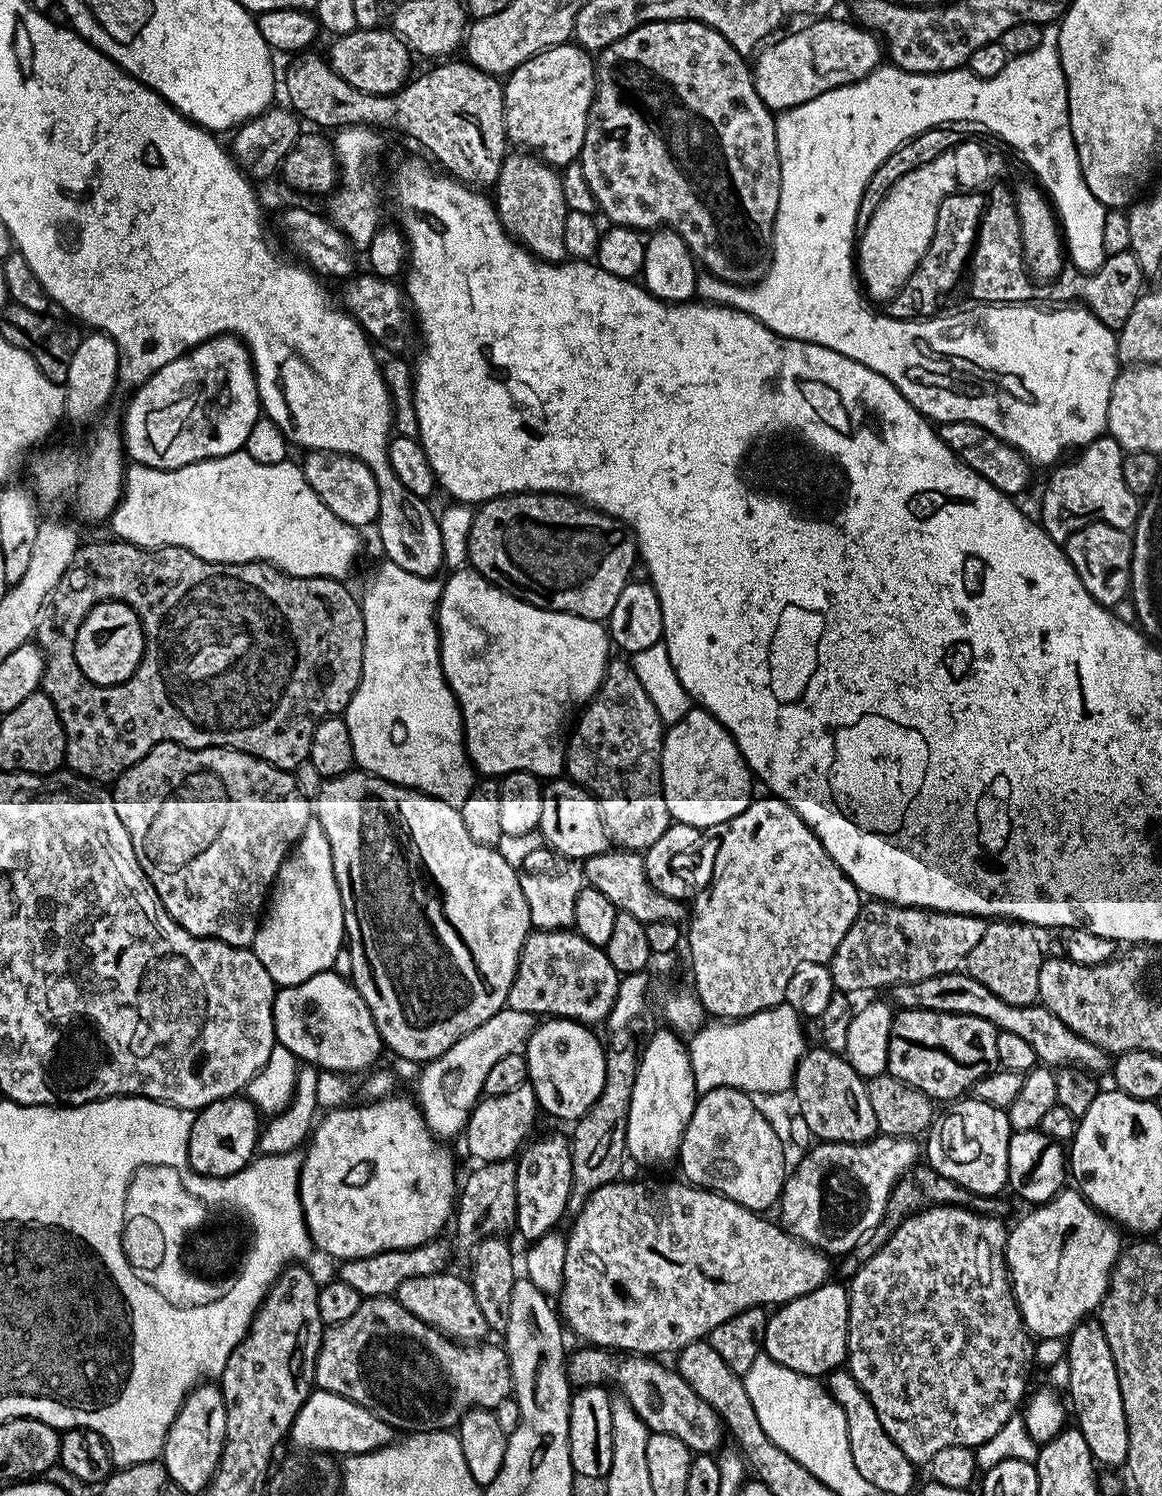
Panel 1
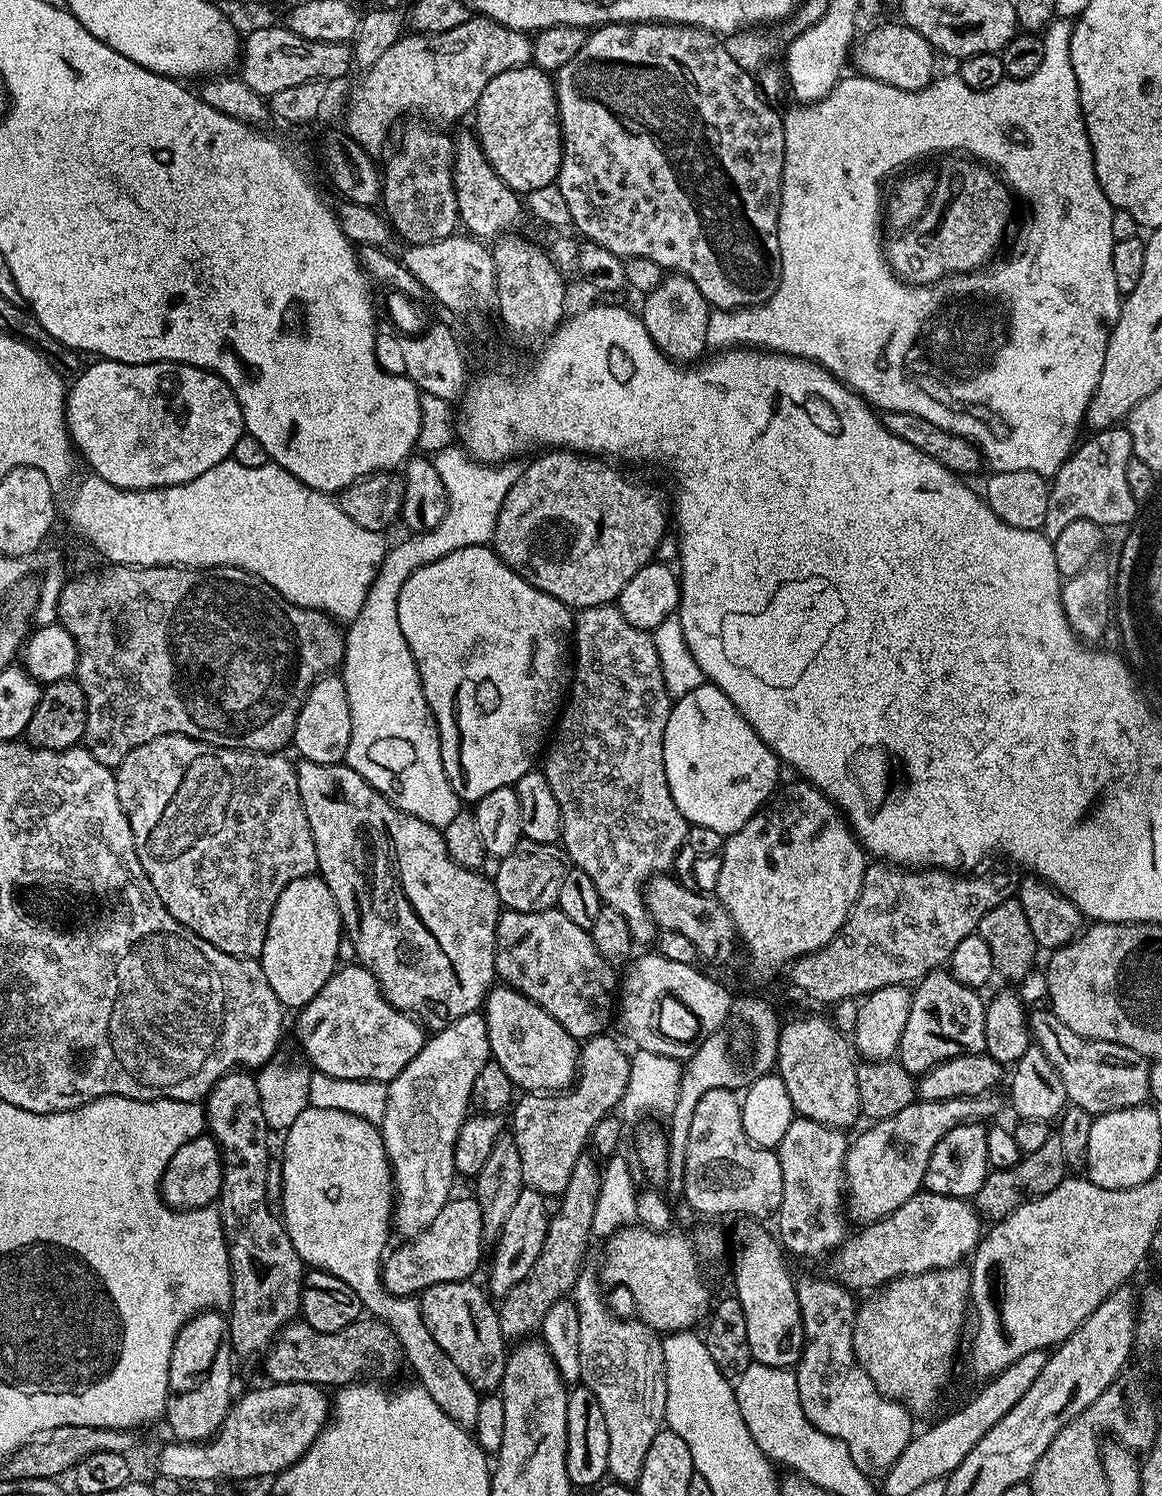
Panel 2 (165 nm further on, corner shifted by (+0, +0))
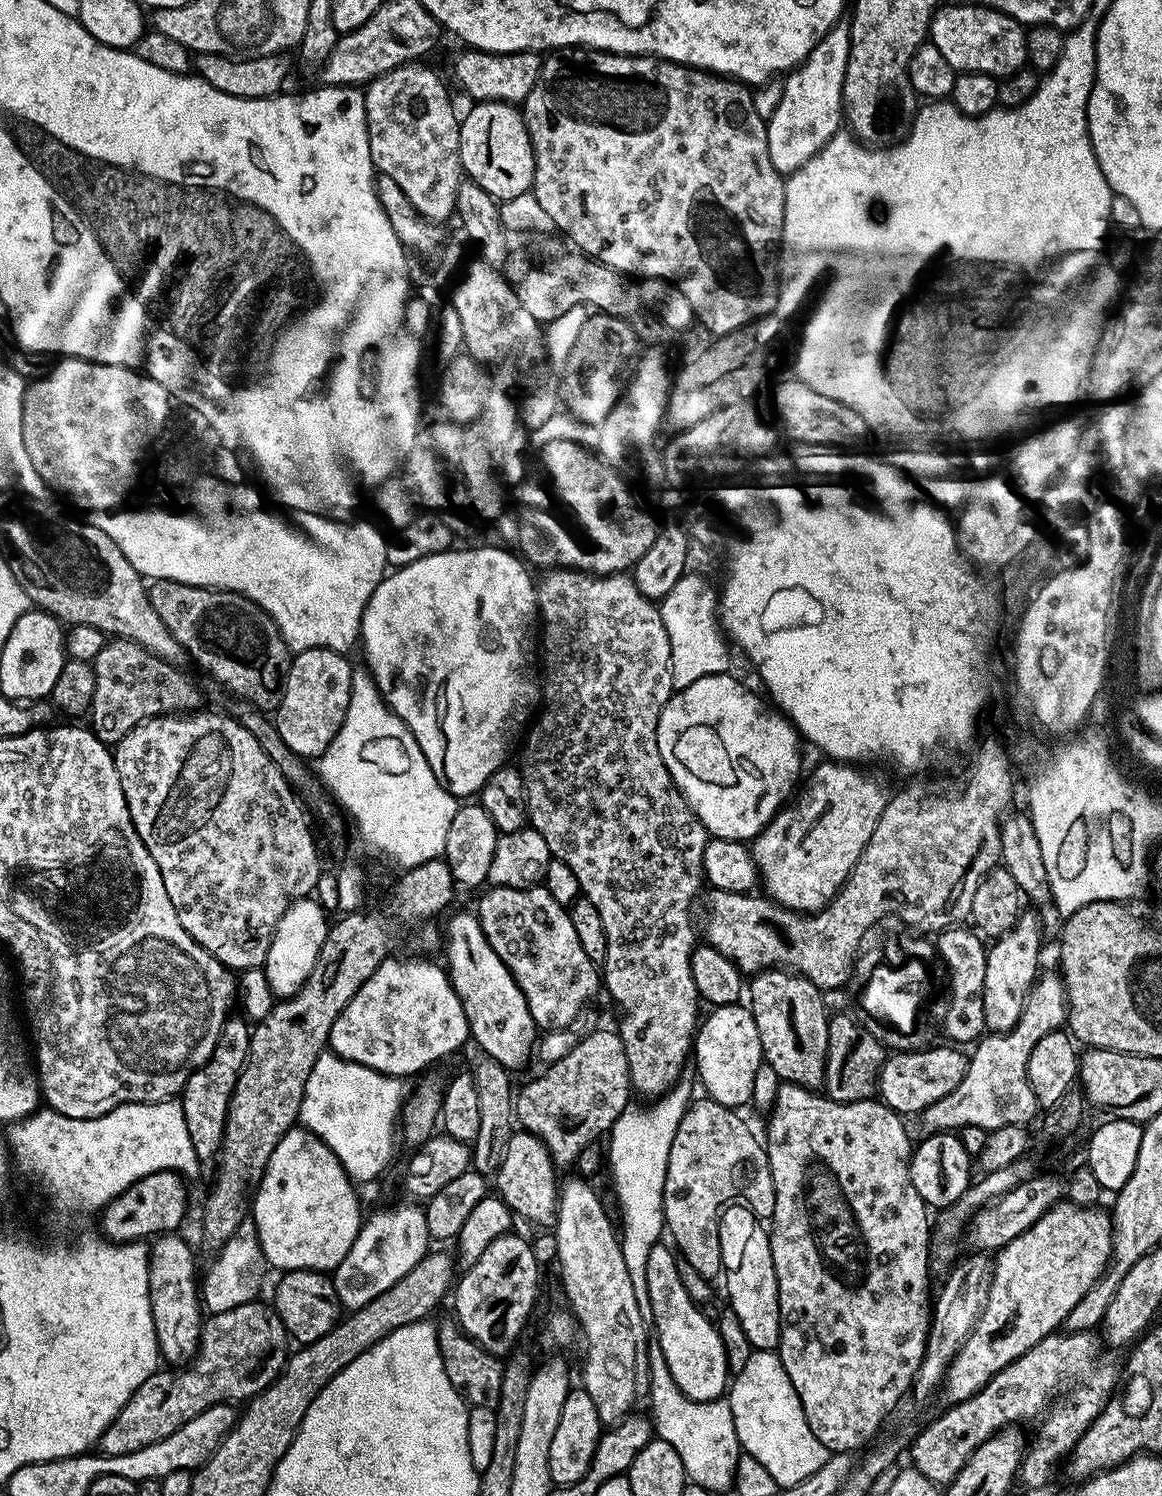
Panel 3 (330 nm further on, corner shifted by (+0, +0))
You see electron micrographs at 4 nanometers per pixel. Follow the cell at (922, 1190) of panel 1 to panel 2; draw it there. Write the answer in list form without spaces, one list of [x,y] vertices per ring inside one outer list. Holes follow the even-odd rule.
[[[1050,1134],[1040,1149],[1021,1155],[1014,1166],[989,1171],[984,1184],[975,1194],[974,1207],[985,1221],[1005,1220],[1022,1205],[1050,1194],[1050,1190],[1054,1190],[1054,1186],[1058,1186],[1066,1178],[1068,1171],[1069,1166],[1062,1154],[1061,1139],[1057,1134]]]

